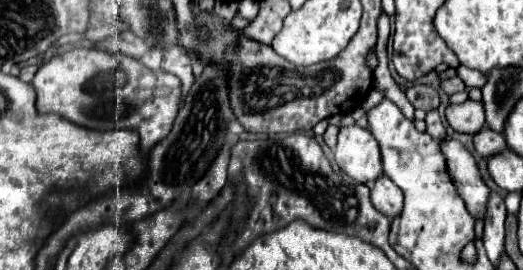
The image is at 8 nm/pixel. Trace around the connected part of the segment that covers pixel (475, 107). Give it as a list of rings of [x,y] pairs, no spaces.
[[[467,100],[463,104],[449,104],[447,106],[447,122],[453,130],[465,134],[477,134],[485,126],[485,110],[481,102]]]

